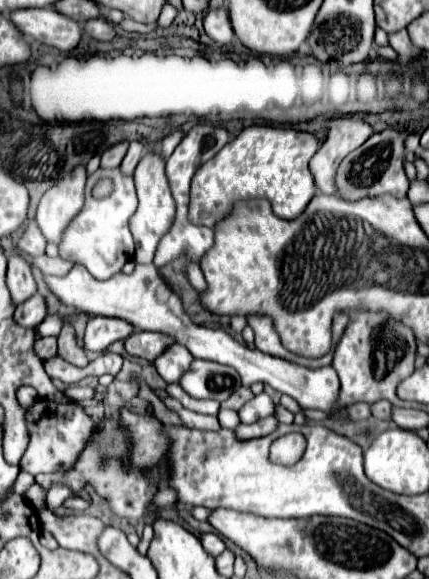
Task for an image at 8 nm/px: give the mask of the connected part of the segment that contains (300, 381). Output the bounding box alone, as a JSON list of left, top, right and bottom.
[47,264,339,410]

